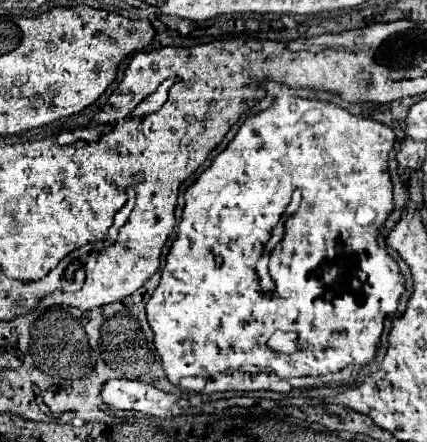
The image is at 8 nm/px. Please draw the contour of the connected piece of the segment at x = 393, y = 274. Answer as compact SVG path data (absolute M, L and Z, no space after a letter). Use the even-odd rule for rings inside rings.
M265 81L262 88L269 92L266 93L265 99L269 108L263 110L261 114L249 116L243 126L239 128L239 132L235 134L235 138L231 140L231 144L213 160L213 164L195 180L195 184L191 184L185 192L185 208L183 208L183 216L181 216L181 224L179 224L179 232L177 238L167 254L167 262L165 268L161 272L161 282L157 286L157 290L153 292L151 300L147 302L147 318L151 324L151 330L155 334L155 348L161 356L161 366L169 378L171 384L179 384L181 378L185 376L201 376L205 378L205 392L213 394L213 392L253 392L253 390L273 390L273 392L283 392L287 394L289 390L293 390L289 386L289 378L293 376L323 376L323 374L331 374L331 372L341 372L343 368L347 368L349 364L353 366L365 366L367 362L371 362L377 354L377 346L379 346L379 338L383 332L383 320L387 314L393 314L399 306L399 298L405 292L405 280L403 274L397 266L397 262L387 254L385 248L379 246L377 238L381 234L381 228L387 220L387 216L393 212L395 204L393 204L393 182L391 182L391 174L387 168L387 158L389 152L395 144L395 132L393 128L375 122L371 118L363 118L363 116L355 116L349 110L329 102L329 100L309 100L309 98L301 98L293 92L289 92L281 83L275 81ZM303 188L303 206L299 206L297 214L293 214L293 218L287 220L285 224L285 236L281 238L281 242L275 246L275 250L271 252L271 260L269 260L269 274L273 280L273 290L269 292L269 298L259 294L259 276L255 272L255 264L259 260L259 254L263 250L263 244L269 240L269 232L275 228L275 224L281 220L291 194L295 190ZM359 206L369 206L371 210L375 210L375 220L371 224L359 224L355 220L357 216L357 208ZM273 328L279 330L291 330L299 334L299 348L295 354L287 356L287 354L277 354L273 350L269 350L265 346L265 342L269 340L269 336L273 334Z

